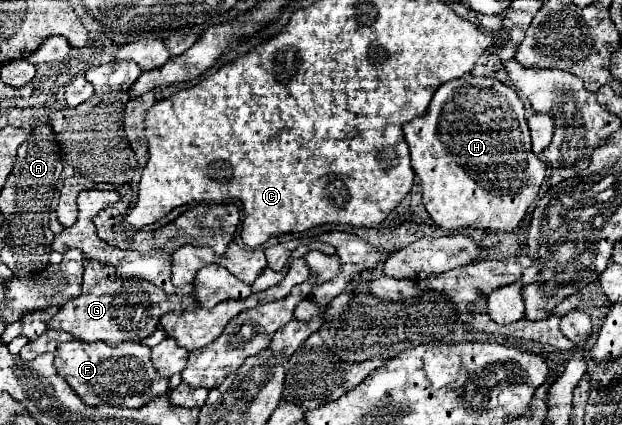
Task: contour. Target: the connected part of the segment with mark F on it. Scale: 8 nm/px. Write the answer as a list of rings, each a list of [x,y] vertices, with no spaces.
[[[47,329],[37,341],[29,341],[21,349],[21,359],[31,361],[41,353],[51,351],[55,355],[55,367],[61,377],[73,387],[73,391],[87,403],[87,405],[125,405],[139,409],[151,401],[151,397],[161,397],[169,393],[167,379],[161,379],[151,365],[149,347],[143,343],[125,341],[121,345],[107,345],[103,341],[83,343],[77,339],[67,341],[67,333],[59,329]]]

